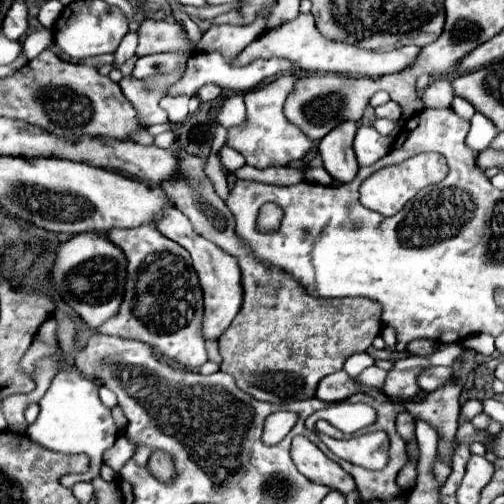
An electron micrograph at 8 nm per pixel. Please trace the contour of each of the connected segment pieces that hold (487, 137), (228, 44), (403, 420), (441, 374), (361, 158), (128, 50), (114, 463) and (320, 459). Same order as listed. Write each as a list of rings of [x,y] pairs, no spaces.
[[[476,113],[476,115],[470,119],[470,123],[472,123],[472,127],[470,127],[468,137],[466,137],[466,143],[468,143],[472,149],[478,149],[478,151],[486,149],[488,143],[498,135],[498,129],[496,129],[494,123],[492,123],[488,117],[484,117],[482,113]]]
[[[270,9],[266,11],[266,17],[258,17],[252,25],[246,25],[246,27],[232,27],[232,25],[214,27],[212,25],[202,35],[202,41],[198,43],[198,49],[200,51],[218,51],[226,59],[238,57],[252,43],[252,39],[256,39],[262,33],[268,15],[270,15]]]
[[[400,413],[398,417],[398,431],[400,435],[406,439],[406,443],[412,441],[412,445],[416,445],[416,435],[414,435],[414,419],[408,413]]]
[[[432,367],[432,369],[426,369],[424,375],[420,375],[418,383],[420,383],[422,391],[430,393],[430,391],[442,387],[450,377],[452,377],[452,367]]]
[[[360,126],[356,139],[354,139],[354,151],[360,165],[372,165],[378,159],[382,159],[393,143],[389,136],[380,135],[373,126]]]
[[[126,33],[126,37],[122,39],[118,51],[114,53],[114,67],[120,67],[128,59],[132,59],[134,51],[136,51],[136,33]]]
[[[120,433],[116,443],[104,453],[104,463],[119,473],[128,459],[134,455],[134,451],[136,451],[136,445],[130,441],[130,437],[126,433]]]
[[[296,437],[292,441],[292,459],[302,475],[308,479],[314,479],[314,483],[328,485],[342,495],[348,495],[356,489],[354,477],[346,473],[338,463],[328,459],[314,443],[310,443],[306,437]]]

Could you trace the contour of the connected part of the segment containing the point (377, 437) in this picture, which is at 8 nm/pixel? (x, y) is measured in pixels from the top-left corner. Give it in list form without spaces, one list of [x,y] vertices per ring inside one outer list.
[[[384,431],[360,435],[348,441],[338,441],[324,433],[318,433],[318,437],[336,457],[350,461],[354,465],[360,465],[366,469],[382,469],[388,463],[390,439]]]

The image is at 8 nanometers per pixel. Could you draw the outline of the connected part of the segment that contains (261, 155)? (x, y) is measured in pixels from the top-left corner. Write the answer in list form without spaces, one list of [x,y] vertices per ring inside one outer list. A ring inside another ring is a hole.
[[[280,75],[278,79],[270,81],[268,85],[246,93],[246,121],[238,127],[228,129],[226,145],[236,149],[238,153],[242,153],[248,165],[254,165],[258,169],[266,169],[266,167],[286,165],[290,161],[298,161],[298,159],[308,157],[308,153],[314,145],[312,139],[308,139],[284,115],[284,101],[292,93],[296,81],[298,81],[296,75]]]

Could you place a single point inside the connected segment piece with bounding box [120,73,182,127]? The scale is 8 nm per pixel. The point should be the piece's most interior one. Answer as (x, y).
(145, 93)

